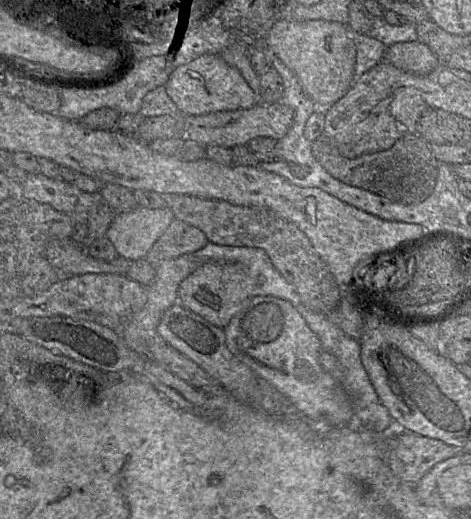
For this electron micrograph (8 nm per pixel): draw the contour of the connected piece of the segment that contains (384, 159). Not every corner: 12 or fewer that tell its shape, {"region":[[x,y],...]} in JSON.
{"region":[[417,134],[349,159],[311,142],[333,178],[392,202],[428,198],[439,163]]}

